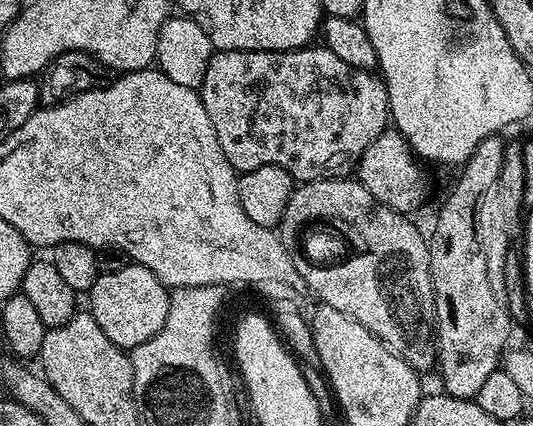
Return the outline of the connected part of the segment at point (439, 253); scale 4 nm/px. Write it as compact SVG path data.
M500 134L479 141L475 153L460 168L461 176L445 199L433 236L428 236L429 268L433 282L433 313L437 325L436 374L441 374L440 390L459 399L476 400L483 381L499 369L509 339L508 310L493 292L489 280L489 259L477 232L477 210L496 194L499 169L503 169L506 140Z

